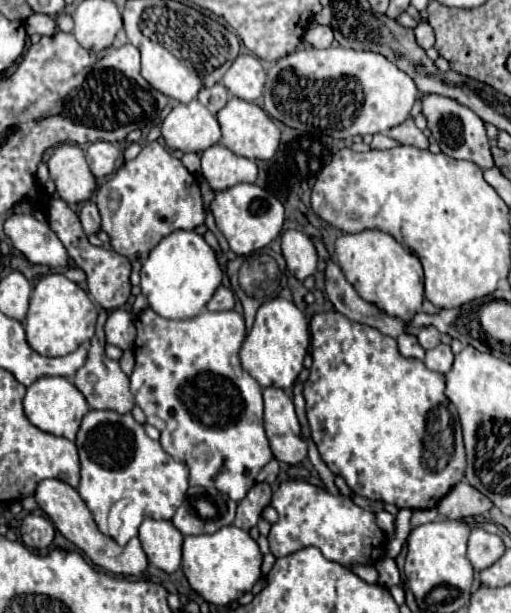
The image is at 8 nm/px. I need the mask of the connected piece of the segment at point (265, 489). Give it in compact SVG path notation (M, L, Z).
M256 483L248 495L238 503L238 511L236 511L236 521L234 525L240 529L250 531L258 519L262 517L264 507L268 507L272 501L272 489L268 483Z

